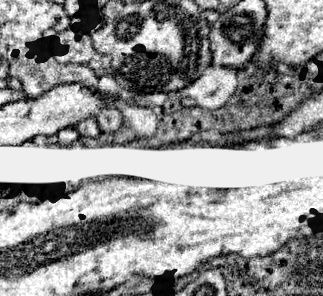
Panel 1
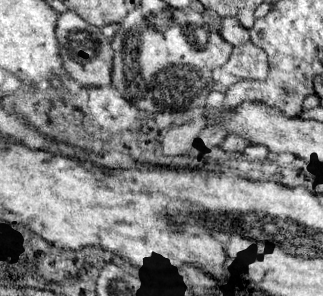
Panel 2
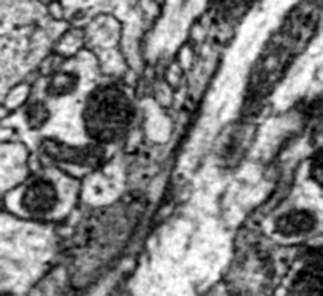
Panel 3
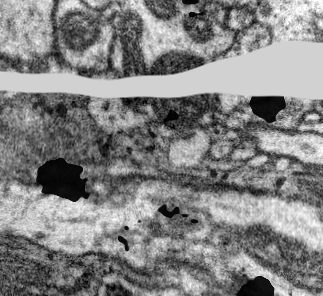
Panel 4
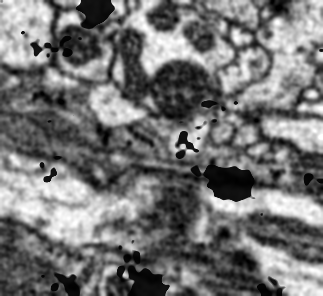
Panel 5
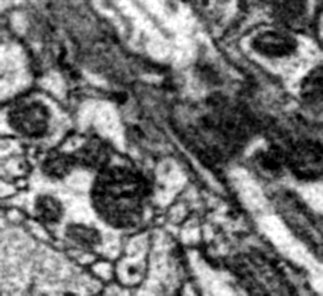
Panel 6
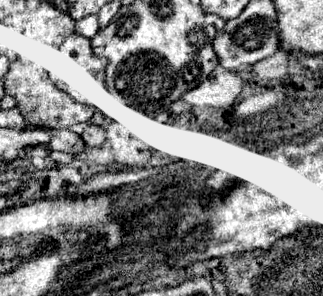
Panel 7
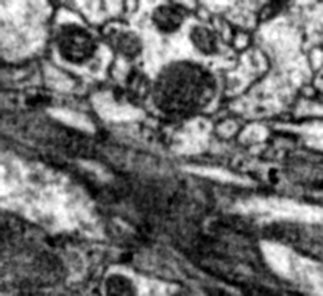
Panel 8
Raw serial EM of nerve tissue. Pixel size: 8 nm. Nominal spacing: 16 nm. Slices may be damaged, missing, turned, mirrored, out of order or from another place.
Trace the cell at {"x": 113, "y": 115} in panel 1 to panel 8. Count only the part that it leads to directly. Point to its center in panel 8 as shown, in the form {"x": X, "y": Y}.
{"x": 226, "y": 129}

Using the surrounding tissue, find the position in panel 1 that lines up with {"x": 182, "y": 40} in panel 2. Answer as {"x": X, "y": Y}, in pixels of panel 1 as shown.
{"x": 141, "y": 31}

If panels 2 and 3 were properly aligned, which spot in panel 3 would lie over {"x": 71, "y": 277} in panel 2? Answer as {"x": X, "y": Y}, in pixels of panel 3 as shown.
{"x": 265, "y": 266}

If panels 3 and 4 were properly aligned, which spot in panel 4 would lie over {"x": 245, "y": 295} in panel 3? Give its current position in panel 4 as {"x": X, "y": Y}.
{"x": 41, "y": 274}

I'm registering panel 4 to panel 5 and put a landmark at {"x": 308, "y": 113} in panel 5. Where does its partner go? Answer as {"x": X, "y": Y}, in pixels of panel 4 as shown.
{"x": 309, "y": 131}

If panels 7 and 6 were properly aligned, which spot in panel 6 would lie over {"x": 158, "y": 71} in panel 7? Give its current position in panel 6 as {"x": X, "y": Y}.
{"x": 110, "y": 191}

